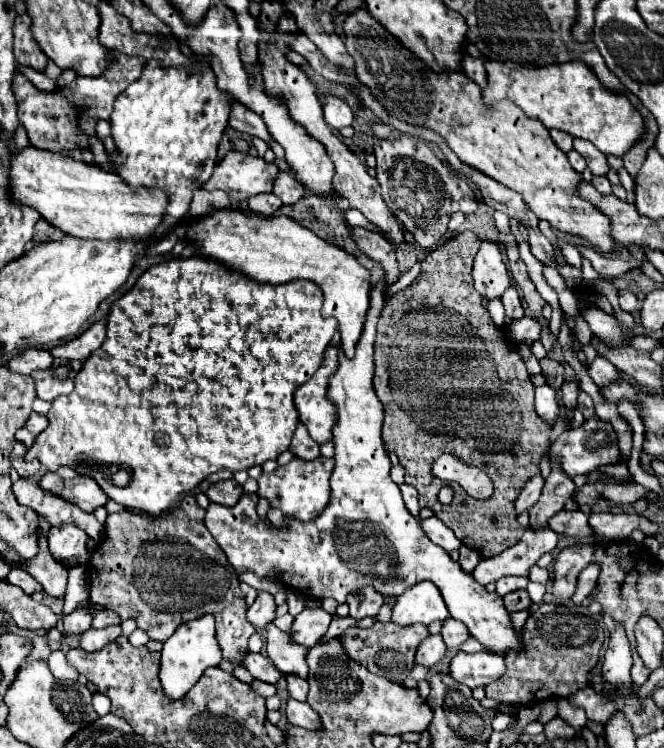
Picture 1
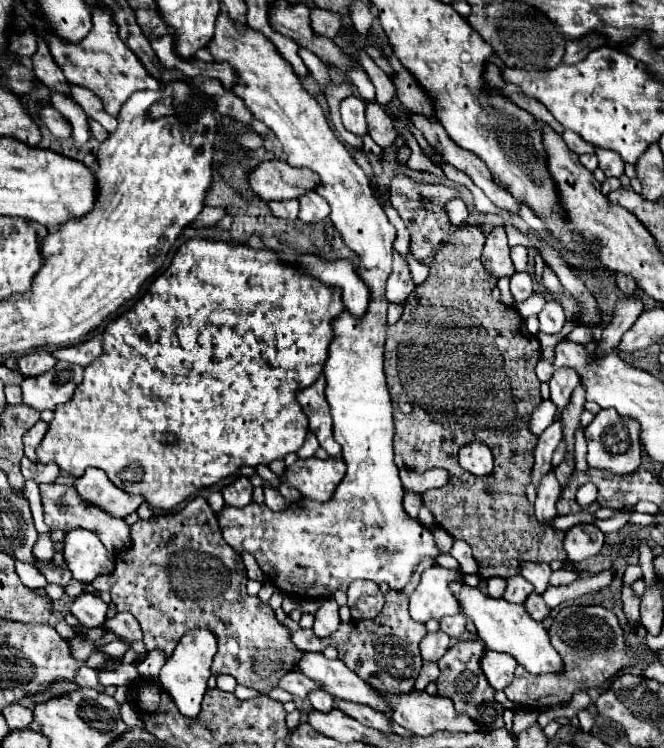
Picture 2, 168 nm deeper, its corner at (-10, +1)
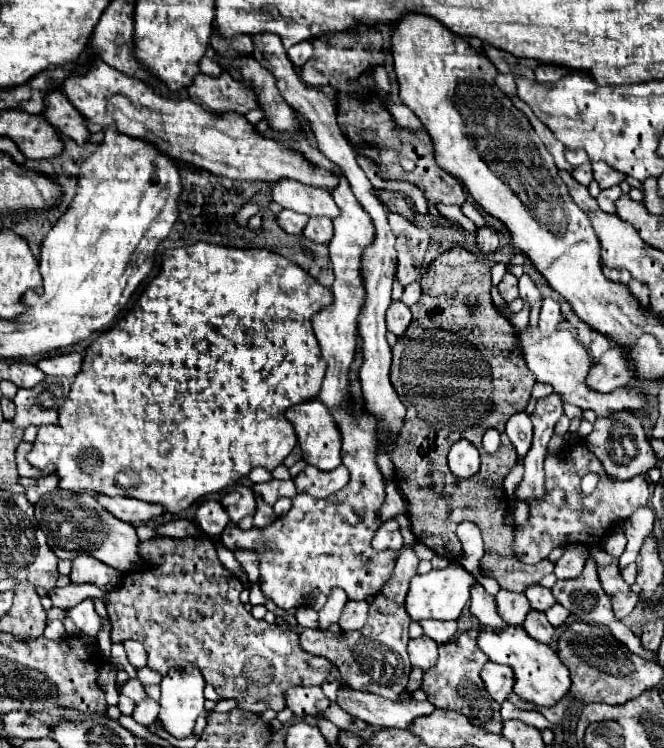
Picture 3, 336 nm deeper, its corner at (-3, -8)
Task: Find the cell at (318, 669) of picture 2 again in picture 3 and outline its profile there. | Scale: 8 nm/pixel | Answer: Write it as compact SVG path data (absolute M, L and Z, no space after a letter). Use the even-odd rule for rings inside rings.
M339 689L339 699L337 705L345 709L349 715L363 719L365 723L385 729L385 727L395 727L395 729L409 729L411 721L415 717L425 717L425 713L433 713L435 705L429 701L389 701L383 699L375 693L365 693L357 689Z

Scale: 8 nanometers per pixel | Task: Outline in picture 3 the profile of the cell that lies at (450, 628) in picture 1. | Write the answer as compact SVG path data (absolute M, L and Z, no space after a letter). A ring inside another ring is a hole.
M419 621L425 635L439 645L447 643L457 633L457 621Z

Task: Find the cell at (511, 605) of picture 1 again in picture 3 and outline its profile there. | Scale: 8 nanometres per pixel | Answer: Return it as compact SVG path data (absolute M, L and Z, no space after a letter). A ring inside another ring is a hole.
M531 611L523 623L523 629L529 633L529 637L533 637L535 641L543 641L543 643L549 643L553 639L553 625L547 621L545 613L539 613L539 611Z

